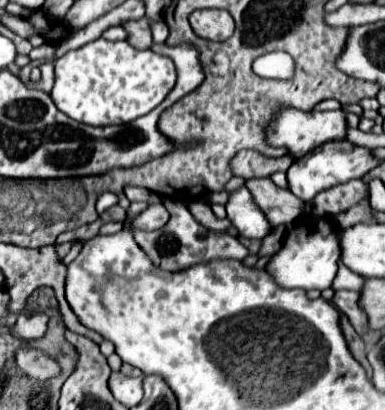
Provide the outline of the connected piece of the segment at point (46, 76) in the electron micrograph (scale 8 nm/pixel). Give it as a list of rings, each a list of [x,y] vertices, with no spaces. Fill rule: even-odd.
[[[43,63],[39,65],[41,69],[41,81],[39,83],[27,83],[27,87],[33,87],[33,89],[41,89],[41,91],[47,91],[53,87],[53,63]]]

